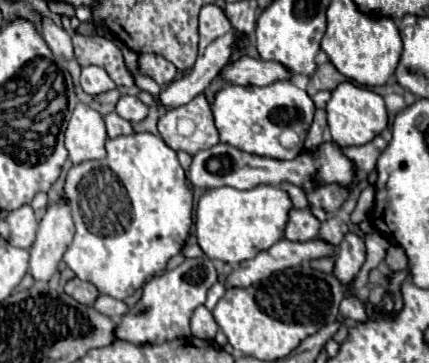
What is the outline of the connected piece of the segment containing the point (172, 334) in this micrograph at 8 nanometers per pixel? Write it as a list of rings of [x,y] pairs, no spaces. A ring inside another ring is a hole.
[[[206,256],[184,260],[178,268],[150,278],[144,284],[142,298],[134,308],[128,310],[126,316],[122,316],[116,336],[132,344],[162,344],[190,336],[190,316],[198,306],[206,302],[206,292],[212,284],[216,284],[216,280],[216,268]]]

